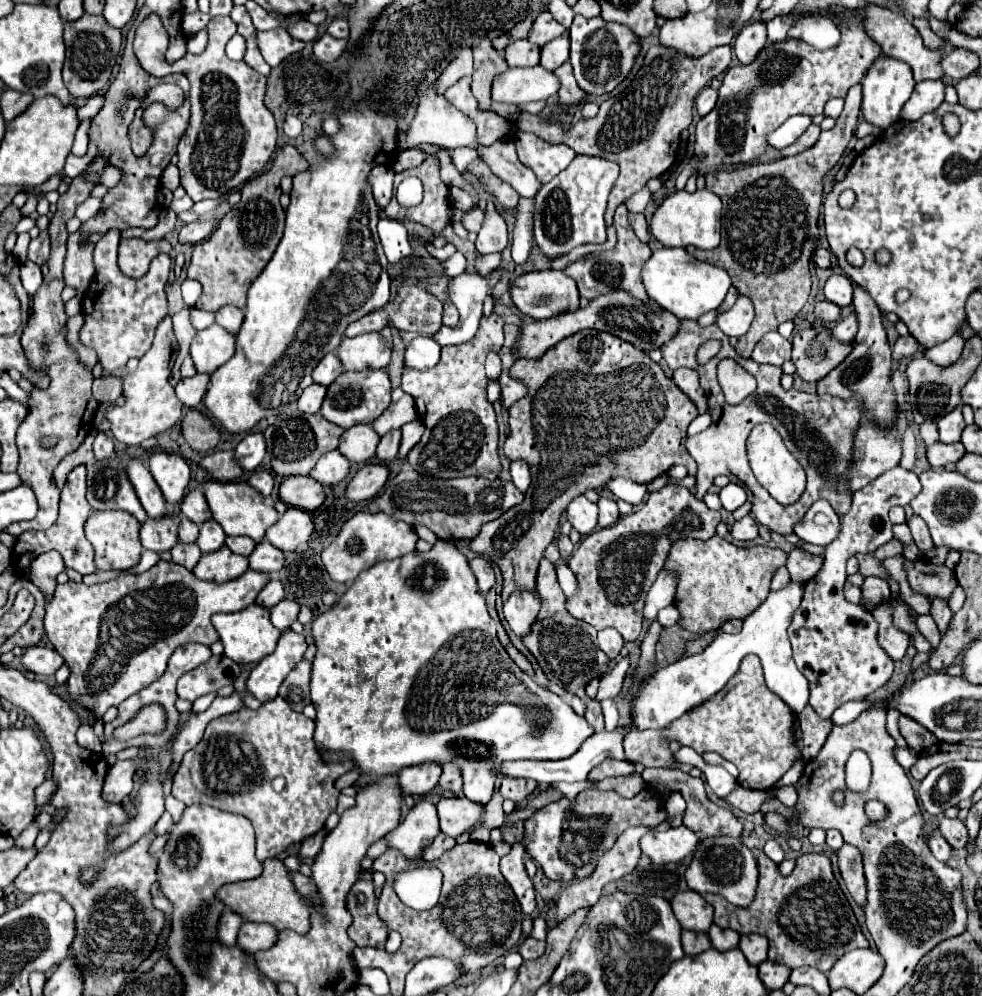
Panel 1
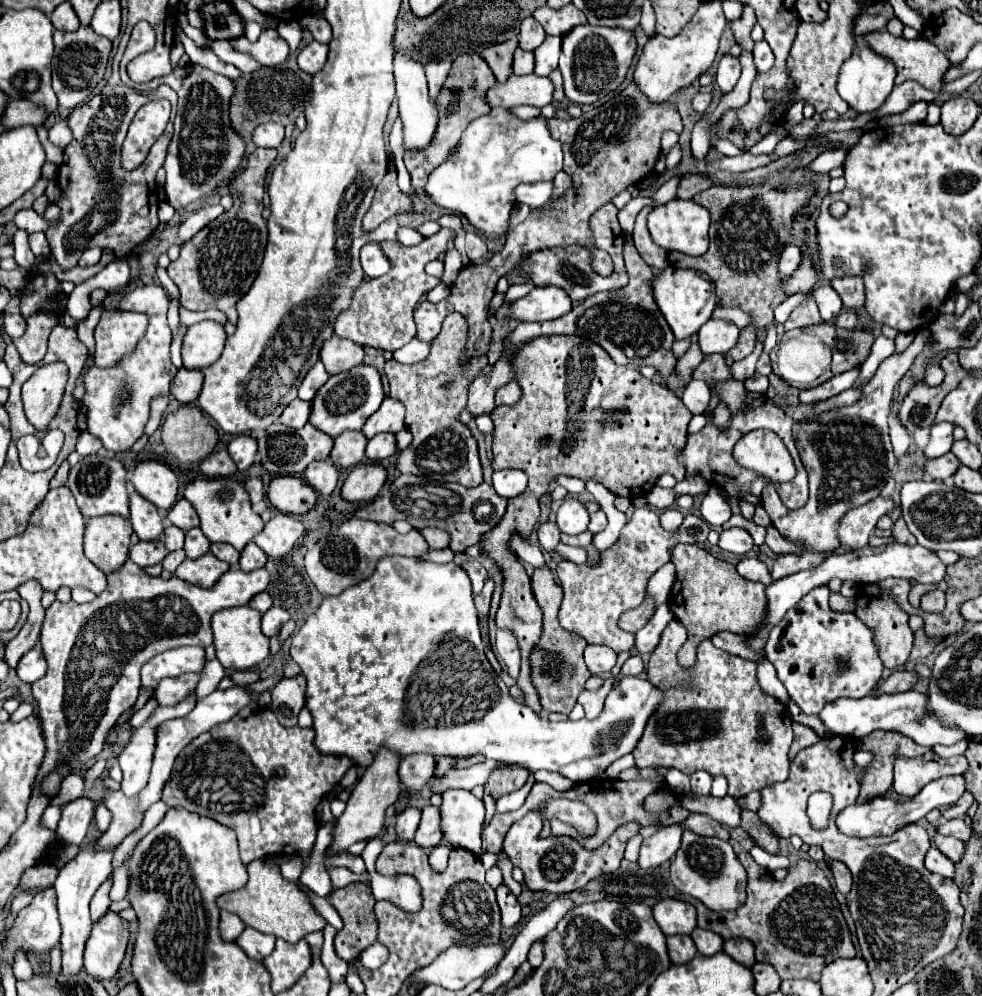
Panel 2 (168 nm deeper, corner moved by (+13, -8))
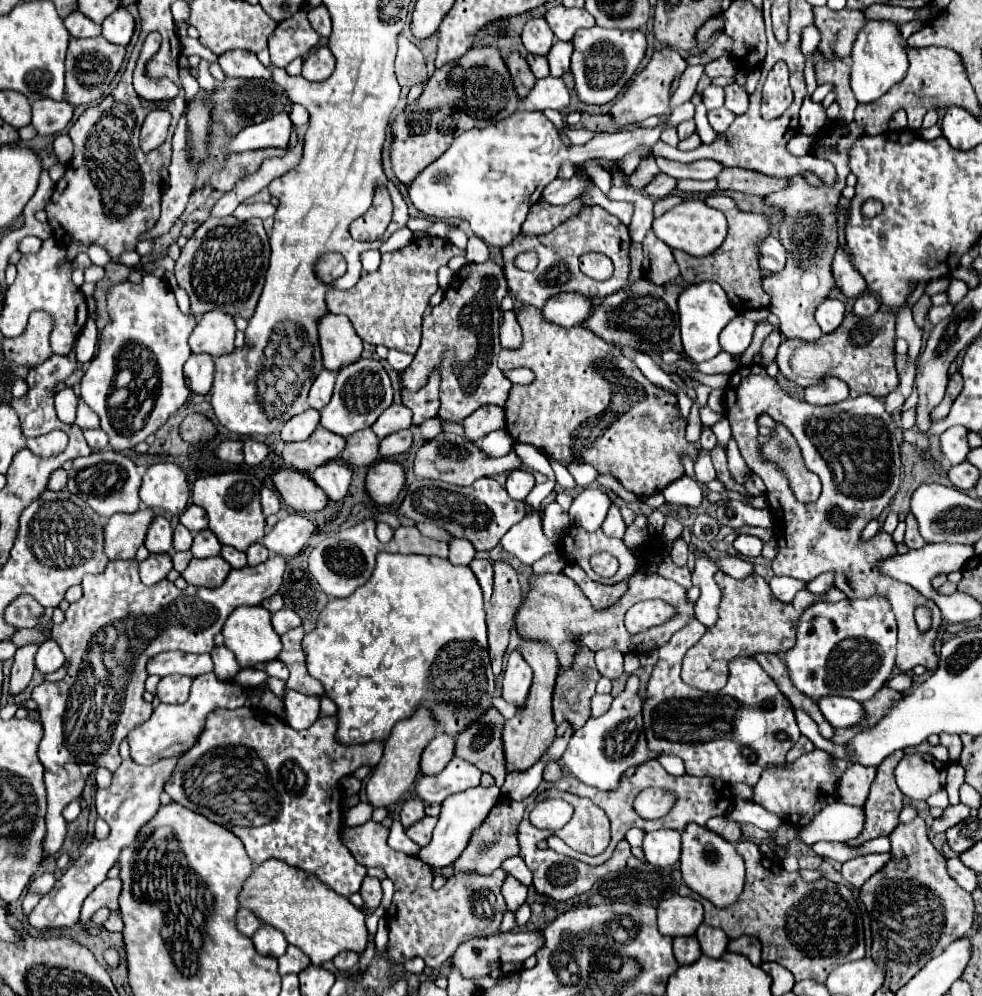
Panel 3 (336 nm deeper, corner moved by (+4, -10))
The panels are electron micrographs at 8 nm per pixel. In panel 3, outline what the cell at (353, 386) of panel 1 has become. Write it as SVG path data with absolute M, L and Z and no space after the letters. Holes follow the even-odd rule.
M360 358L358 362L338 370L332 400L324 406L324 410L320 410L320 424L338 436L348 436L358 430L372 428L376 418L392 404L392 396L394 390L382 364L374 358Z

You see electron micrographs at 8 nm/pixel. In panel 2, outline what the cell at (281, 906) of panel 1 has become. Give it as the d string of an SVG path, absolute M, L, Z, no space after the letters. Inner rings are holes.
M253 860L247 870L247 886L237 892L219 896L219 908L237 914L245 922L245 926L251 926L263 934L273 934L287 942L299 942L301 938L305 938L305 934L321 932L327 926L327 920L313 908L309 896L299 888L299 884L289 882L281 876L279 864L275 860Z

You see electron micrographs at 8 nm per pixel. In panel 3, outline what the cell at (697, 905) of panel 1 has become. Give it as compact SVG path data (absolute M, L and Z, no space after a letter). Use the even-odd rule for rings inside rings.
M674 896L658 904L658 930L666 936L694 936L702 924L702 904L692 898Z

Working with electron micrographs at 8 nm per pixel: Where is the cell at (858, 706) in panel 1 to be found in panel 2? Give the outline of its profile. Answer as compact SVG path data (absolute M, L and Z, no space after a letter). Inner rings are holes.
M915 690L905 692L903 696L879 696L879 698L865 696L863 700L839 698L839 700L833 700L831 704L825 704L825 708L819 712L819 718L831 730L831 734L841 734L841 736L851 736L851 738L867 736L873 730L901 732L923 746L955 744L965 738L963 732L947 730L937 720L931 720L931 716L927 716L927 720L919 722L919 718L923 716L923 704L927 704L927 696L923 696L921 692L915 692Z

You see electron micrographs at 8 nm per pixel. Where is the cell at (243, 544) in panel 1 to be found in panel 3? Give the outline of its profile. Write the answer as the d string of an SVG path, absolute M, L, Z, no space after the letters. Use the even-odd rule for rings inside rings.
M222 546L220 556L224 560L228 560L228 564L232 568L244 568L246 566L246 554L240 552L240 550L236 550L236 548L232 548L232 546Z

